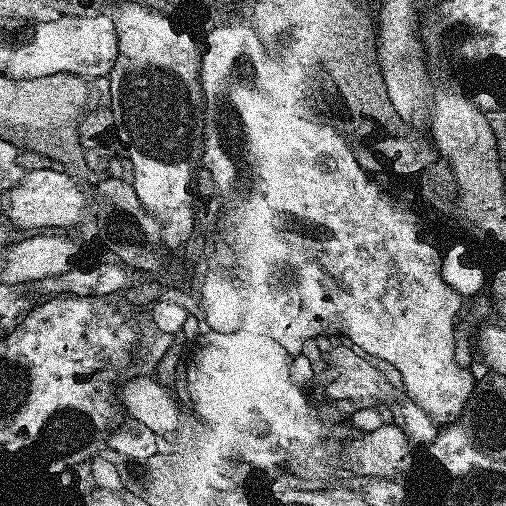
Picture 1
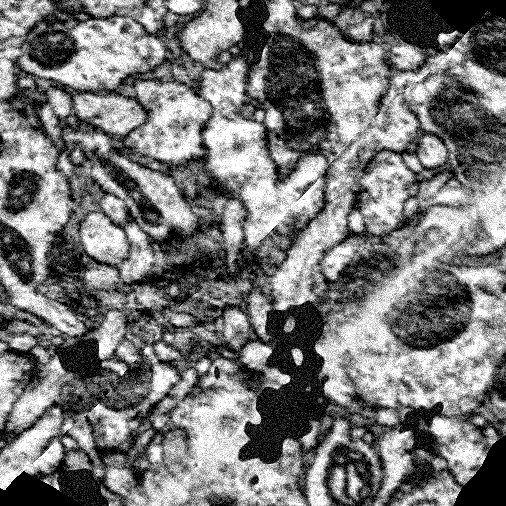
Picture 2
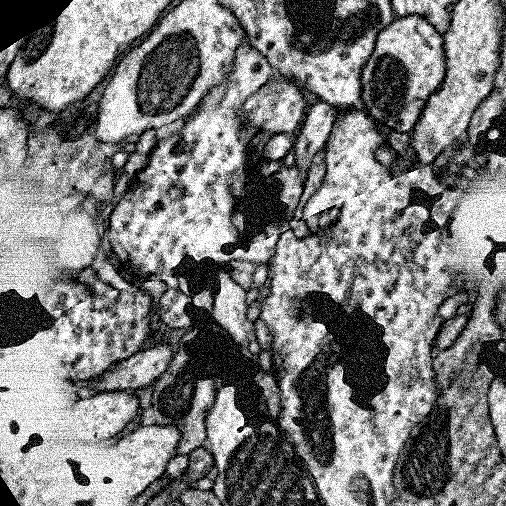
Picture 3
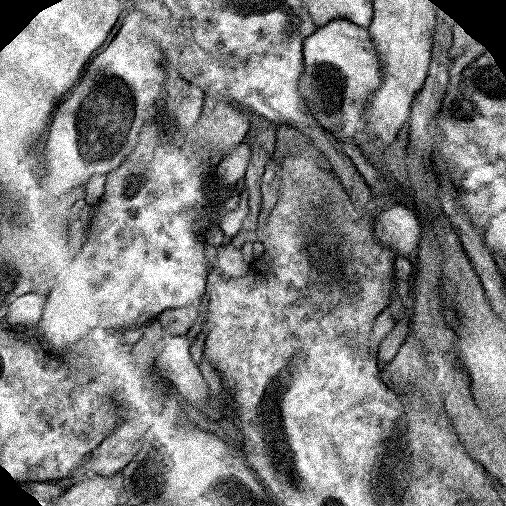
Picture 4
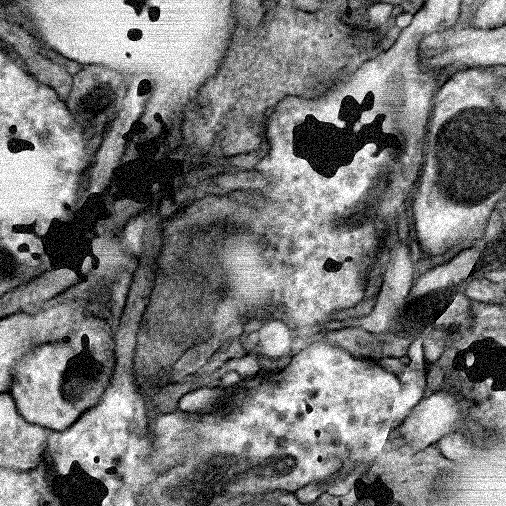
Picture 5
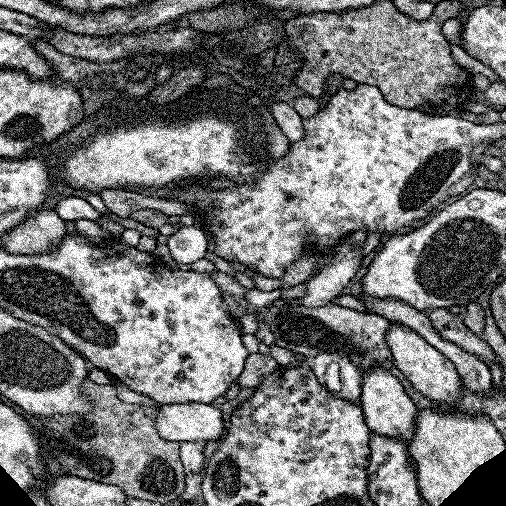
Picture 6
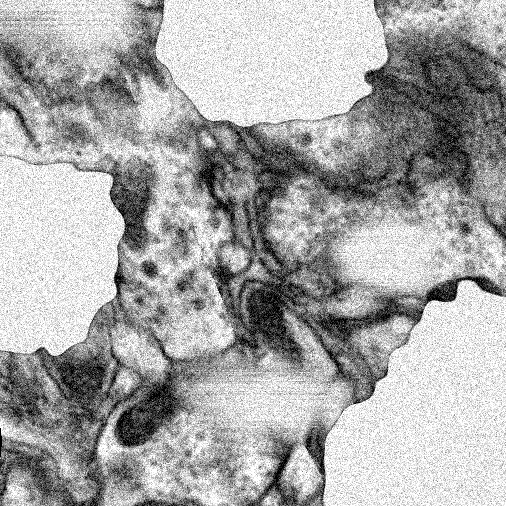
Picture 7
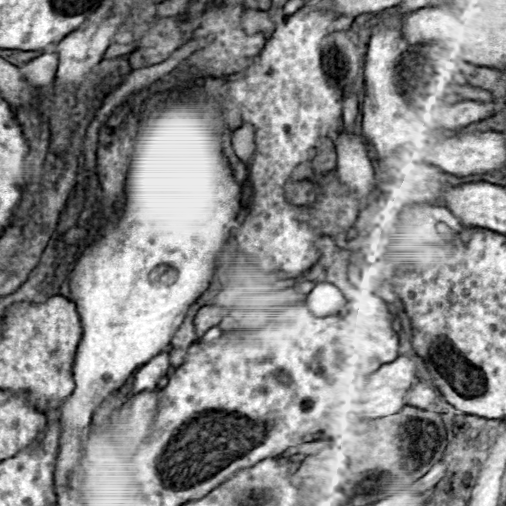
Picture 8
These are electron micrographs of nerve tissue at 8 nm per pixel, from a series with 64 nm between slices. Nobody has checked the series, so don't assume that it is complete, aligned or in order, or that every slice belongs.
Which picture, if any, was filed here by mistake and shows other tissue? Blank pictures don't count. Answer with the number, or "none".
2

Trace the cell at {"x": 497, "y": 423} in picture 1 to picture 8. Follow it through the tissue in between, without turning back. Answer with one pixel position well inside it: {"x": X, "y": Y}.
{"x": 31, "y": 351}

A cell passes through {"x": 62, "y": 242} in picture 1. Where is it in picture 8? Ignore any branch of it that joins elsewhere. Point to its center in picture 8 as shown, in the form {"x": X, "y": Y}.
{"x": 482, "y": 205}

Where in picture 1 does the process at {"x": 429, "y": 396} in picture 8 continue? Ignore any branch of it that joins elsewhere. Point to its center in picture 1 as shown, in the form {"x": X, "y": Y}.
{"x": 134, "y": 439}

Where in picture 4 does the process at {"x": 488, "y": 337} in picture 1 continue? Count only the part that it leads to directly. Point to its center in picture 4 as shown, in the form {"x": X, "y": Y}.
{"x": 404, "y": 17}

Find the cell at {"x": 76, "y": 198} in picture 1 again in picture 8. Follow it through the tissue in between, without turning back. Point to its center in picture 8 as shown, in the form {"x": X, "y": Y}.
{"x": 478, "y": 153}

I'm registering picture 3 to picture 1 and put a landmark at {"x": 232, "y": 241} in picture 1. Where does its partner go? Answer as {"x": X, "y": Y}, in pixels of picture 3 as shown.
{"x": 263, "y": 342}

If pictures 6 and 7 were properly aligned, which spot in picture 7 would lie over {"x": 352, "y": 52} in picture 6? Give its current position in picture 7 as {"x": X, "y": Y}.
{"x": 491, "y": 150}

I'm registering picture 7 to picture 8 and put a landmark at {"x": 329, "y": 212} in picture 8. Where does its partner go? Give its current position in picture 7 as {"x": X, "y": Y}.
{"x": 320, "y": 272}

